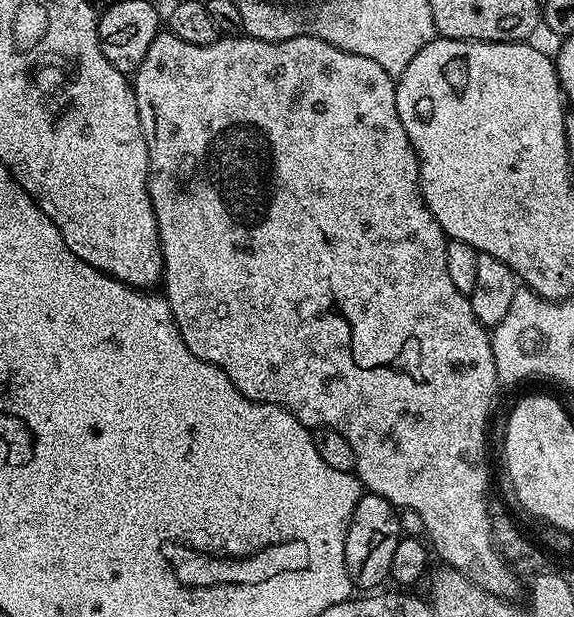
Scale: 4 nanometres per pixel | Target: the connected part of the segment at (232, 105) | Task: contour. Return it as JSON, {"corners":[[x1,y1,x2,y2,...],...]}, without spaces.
{"corners":[[159,31,156,39,152,39,152,43,148,47,148,55,144,55,144,63,140,63,138,70,132,74,132,88,136,95,140,127,144,131,144,139,148,143,148,155,150,156,148,188,150,206,154,208,154,217,158,220,158,240,162,246,162,275,164,286,166,285,164,296,166,302,170,304,174,322,178,324,178,332,184,339,188,351,192,351,192,355,220,367,226,372,228,379,232,379,232,383,248,399,263,401,265,405,279,405,281,409,288,410,301,425,305,425,311,430,324,428,340,431,340,435,344,435,344,439,348,439,348,443,356,455,358,460,356,476,363,486,369,492,388,499,399,510,411,509,416,511,416,515,420,515,420,519,424,519,426,537,437,560,438,557,442,560,439,562,455,569,460,575,464,575,484,591,506,599,511,596,509,593,512,570,503,561,494,546,491,536,492,510,490,511,490,505,486,502,486,492,490,489,490,473,486,470,486,420,489,419,490,408,494,405,494,392,500,389,496,363,493,361,491,334,488,332,487,326,482,325,476,319,470,306,469,296,456,291,456,286,448,275,448,259,446,258,448,238,440,227,440,223,436,223,432,211,426,206,425,199,422,198,422,182,418,180,418,156,414,153,412,143,404,131,404,123,400,123,400,115,396,111,395,84,395,78,390,77,388,71,384,71,384,67,372,63,372,59,364,59,364,55,352,55,348,51,332,47,332,43,319,37,303,35,276,43,268,43,260,39,239,35,222,37,207,45,197,45,196,43,184,43,184,39,176,39,176,35,172,35,168,31]]}

